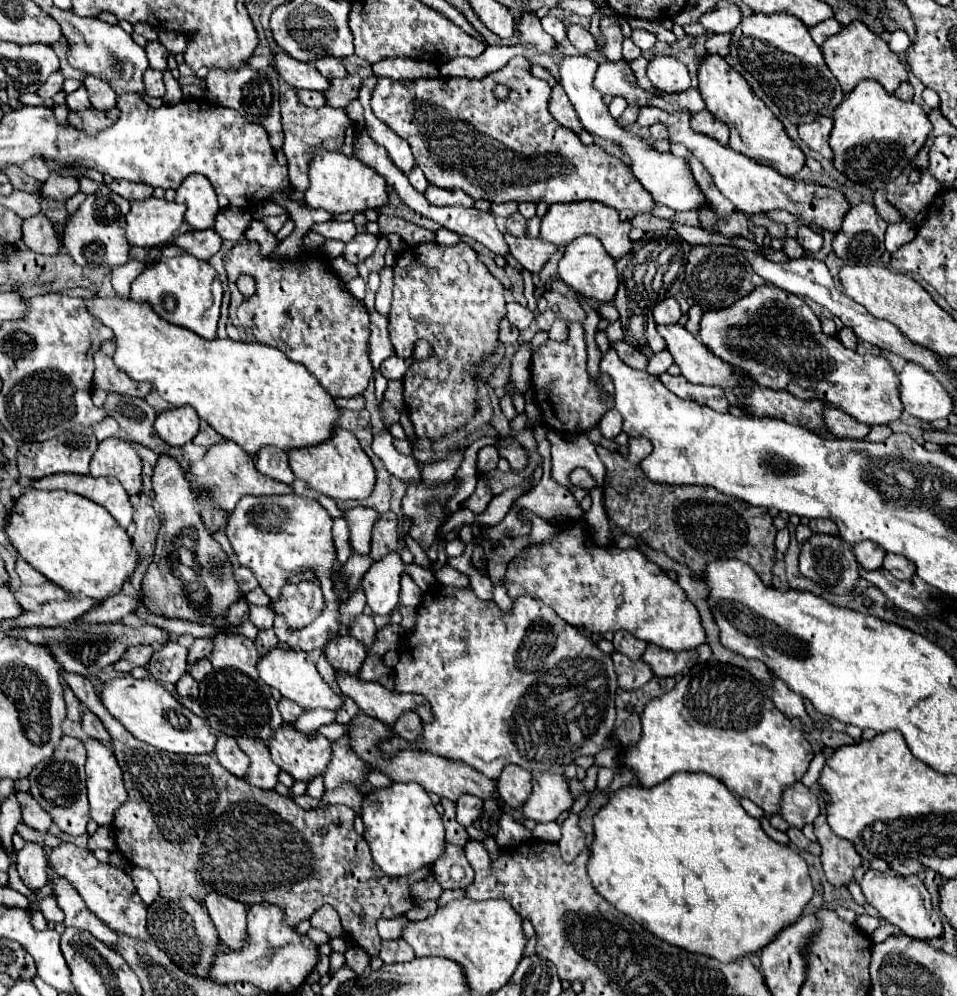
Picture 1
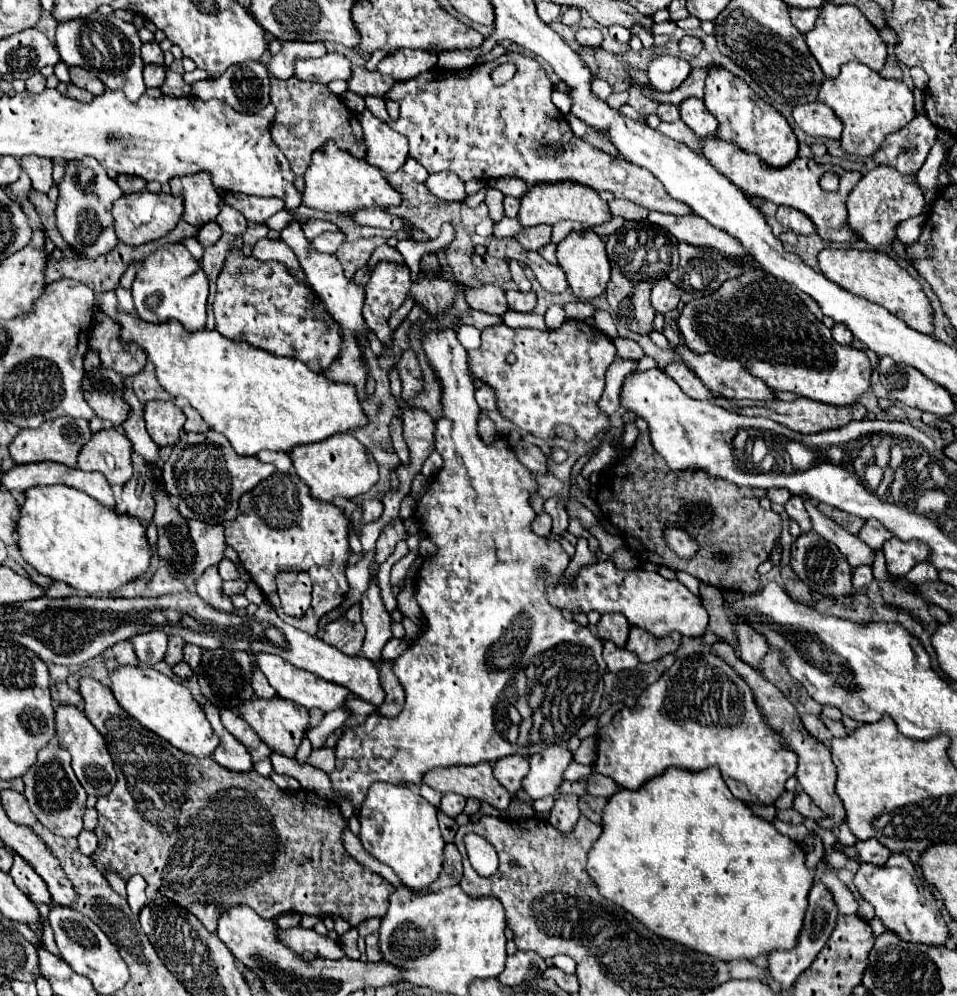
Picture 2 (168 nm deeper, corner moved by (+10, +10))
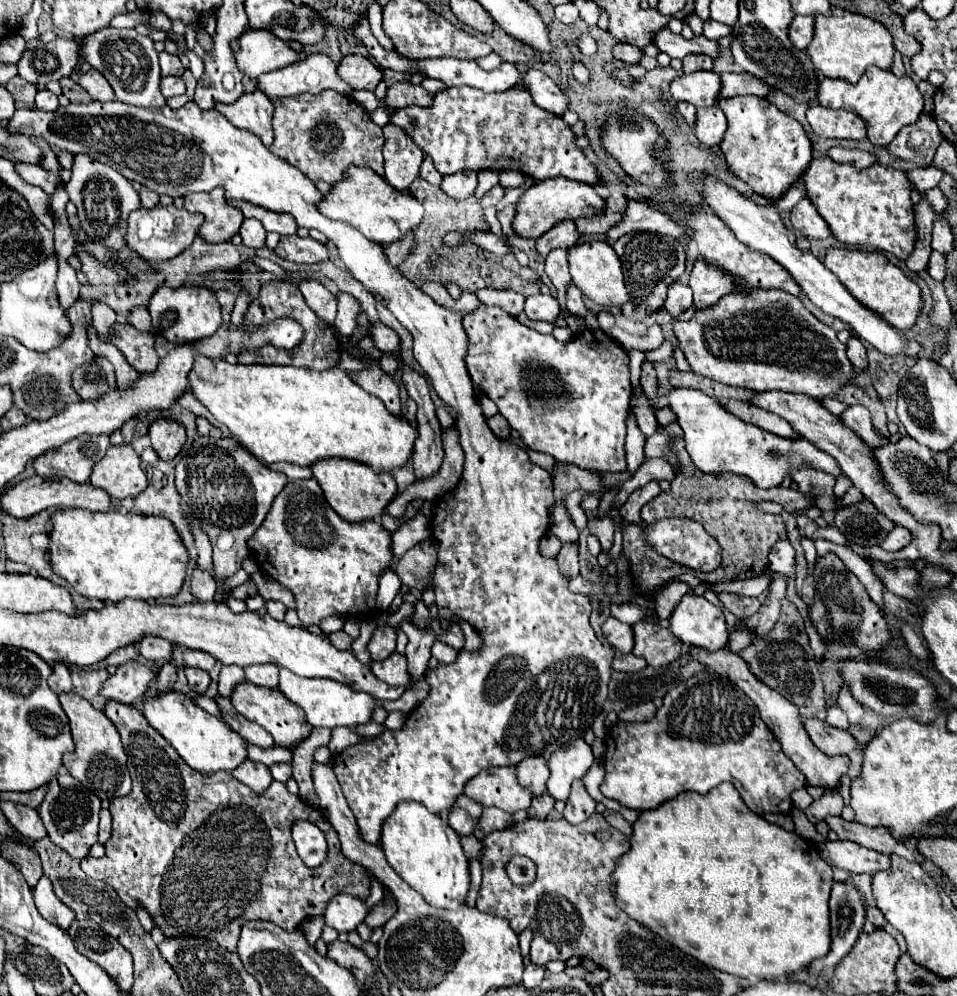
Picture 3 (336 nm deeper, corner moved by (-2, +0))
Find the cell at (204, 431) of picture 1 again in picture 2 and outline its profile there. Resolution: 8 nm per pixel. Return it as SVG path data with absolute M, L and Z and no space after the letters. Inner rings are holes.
M180 404L180 408L186 412L186 416L188 416L188 422L186 422L186 430L184 432L204 432L206 428L208 428L208 424L204 424L202 420L200 420L200 414L190 406L190 404Z

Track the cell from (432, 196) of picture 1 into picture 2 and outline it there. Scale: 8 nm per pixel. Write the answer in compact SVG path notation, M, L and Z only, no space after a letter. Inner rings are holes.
M440 172L436 176L430 174L424 184L440 200L446 200L446 202L462 202L466 198L464 182L458 176L452 176L450 172Z

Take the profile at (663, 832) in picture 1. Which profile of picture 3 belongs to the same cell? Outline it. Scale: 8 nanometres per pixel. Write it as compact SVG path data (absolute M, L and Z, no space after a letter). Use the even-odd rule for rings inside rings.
M724 782L716 788L712 788L708 794L698 794L698 792L684 792L678 794L676 798L660 804L654 810L646 810L640 814L638 822L634 824L634 834L632 834L632 848L624 858L620 858L616 870L614 870L614 896L616 904L634 920L638 920L642 926L682 950L684 954L704 962L710 968L716 968L720 972L728 972L740 978L748 976L758 976L762 980L778 980L782 976L790 976L806 966L810 966L812 960L822 958L830 950L830 910L828 910L828 898L830 898L830 888L832 888L832 866L824 862L820 856L818 848L810 842L798 836L796 832L786 832L778 824L766 822L762 816L752 812L740 798L738 790L730 784Z

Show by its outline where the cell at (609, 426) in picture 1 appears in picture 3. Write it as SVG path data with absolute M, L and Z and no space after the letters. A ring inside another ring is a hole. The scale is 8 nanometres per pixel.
M664 341L660 348L656 348L654 352L648 352L644 354L644 362L660 362L660 360L666 360L674 352L674 347L668 341Z

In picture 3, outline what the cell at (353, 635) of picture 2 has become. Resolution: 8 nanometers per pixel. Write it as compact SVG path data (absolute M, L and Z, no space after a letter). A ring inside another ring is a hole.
M378 626L372 634L372 640L368 644L368 650L372 654L374 662L386 660L396 650L396 636L392 626Z

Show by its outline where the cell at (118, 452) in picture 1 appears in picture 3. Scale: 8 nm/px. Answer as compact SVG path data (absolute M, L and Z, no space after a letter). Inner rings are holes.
M128 444L110 446L108 454L94 466L90 484L96 486L96 488L102 488L104 492L108 492L116 500L138 496L146 488L146 472L140 468L140 456Z

